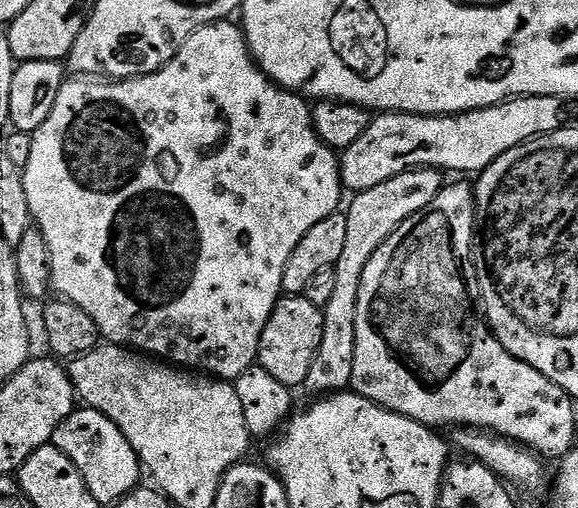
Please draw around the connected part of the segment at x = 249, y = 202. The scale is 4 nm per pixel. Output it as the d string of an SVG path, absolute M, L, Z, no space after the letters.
M225 20L222 22L211 22L209 26L199 26L191 36L182 44L182 48L174 56L174 60L167 62L163 68L153 74L145 74L142 78L126 78L123 80L97 80L92 76L72 76L65 81L58 98L54 103L53 111L47 116L45 123L32 134L32 147L30 148L30 160L23 166L24 183L26 184L26 200L30 200L30 212L35 227L46 236L46 244L50 248L50 264L52 265L52 290L59 297L68 299L69 302L78 304L98 324L101 335L109 343L131 348L137 352L143 352L149 356L155 356L160 360L167 360L180 368L191 368L196 372L221 380L235 380L246 372L246 368L257 365L260 356L260 337L274 312L277 302L282 297L284 285L282 284L282 272L286 272L286 260L294 253L294 248L314 228L326 220L326 216L337 213L341 209L340 197L346 194L344 183L340 180L340 160L337 151L325 144L316 135L316 129L312 123L312 106L301 95L294 94L290 90L283 90L280 85L264 75L260 66L254 59L248 47L248 41L244 38L243 29L235 26L235 21Z

